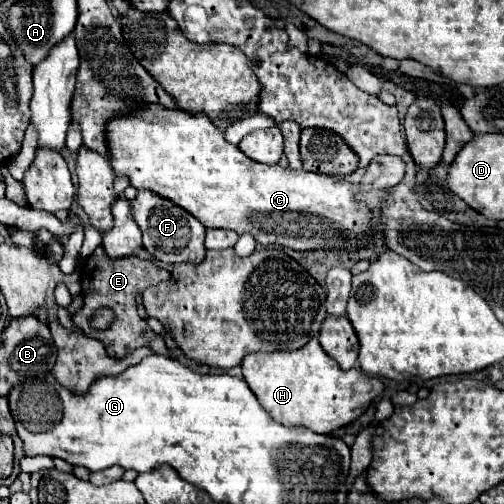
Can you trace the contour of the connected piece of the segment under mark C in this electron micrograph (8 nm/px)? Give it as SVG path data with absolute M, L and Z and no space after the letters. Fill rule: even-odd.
M143 106L139 114L115 118L107 122L107 146L111 146L109 162L115 176L127 176L137 190L149 190L175 202L193 214L205 228L225 228L237 234L251 234L259 244L279 244L299 252L317 248L337 248L345 244L361 244L367 236L371 212L357 198L357 184L349 184L335 176L311 174L307 170L291 170L267 166L247 158L237 146L229 144L205 114L187 114L185 110L167 110L163 106Z

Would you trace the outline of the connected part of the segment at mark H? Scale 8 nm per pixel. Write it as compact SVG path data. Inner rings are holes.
M317 338L295 352L255 352L241 362L243 378L261 402L261 406L289 428L309 428L319 434L331 434L333 430L357 420L371 402L371 378L353 368L343 372L335 360L331 360L321 348Z

